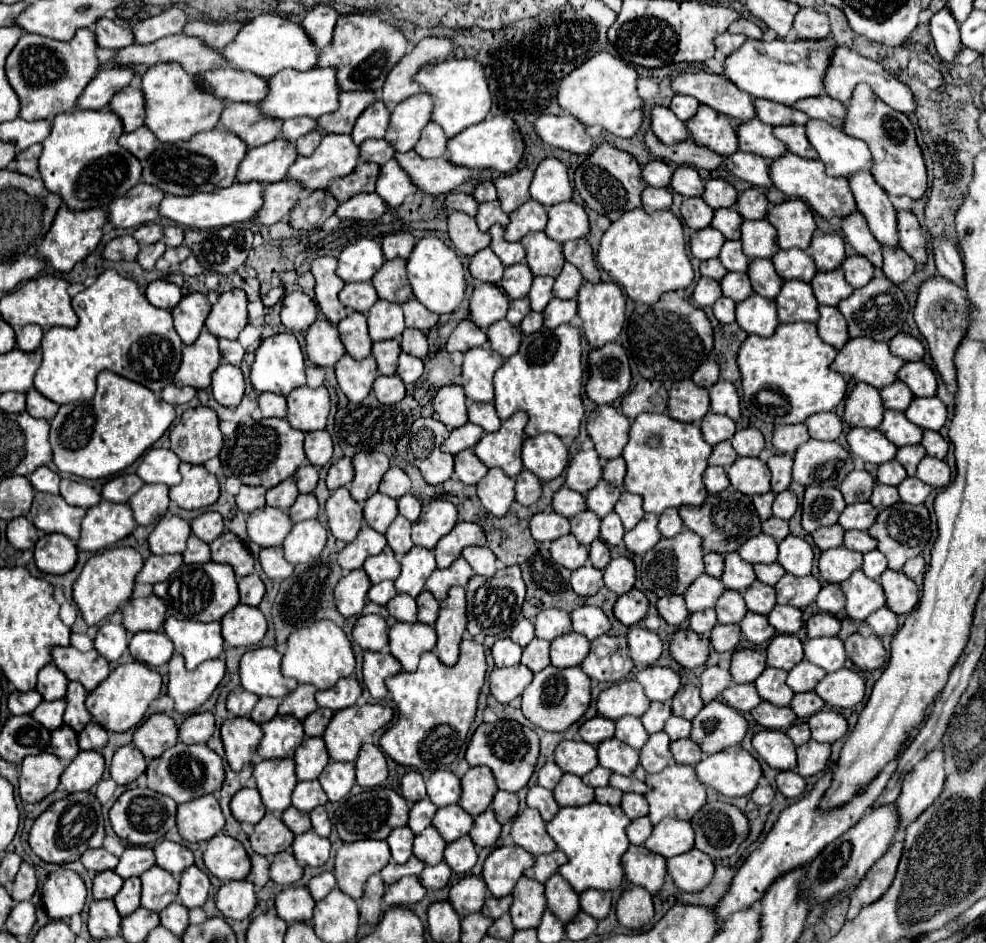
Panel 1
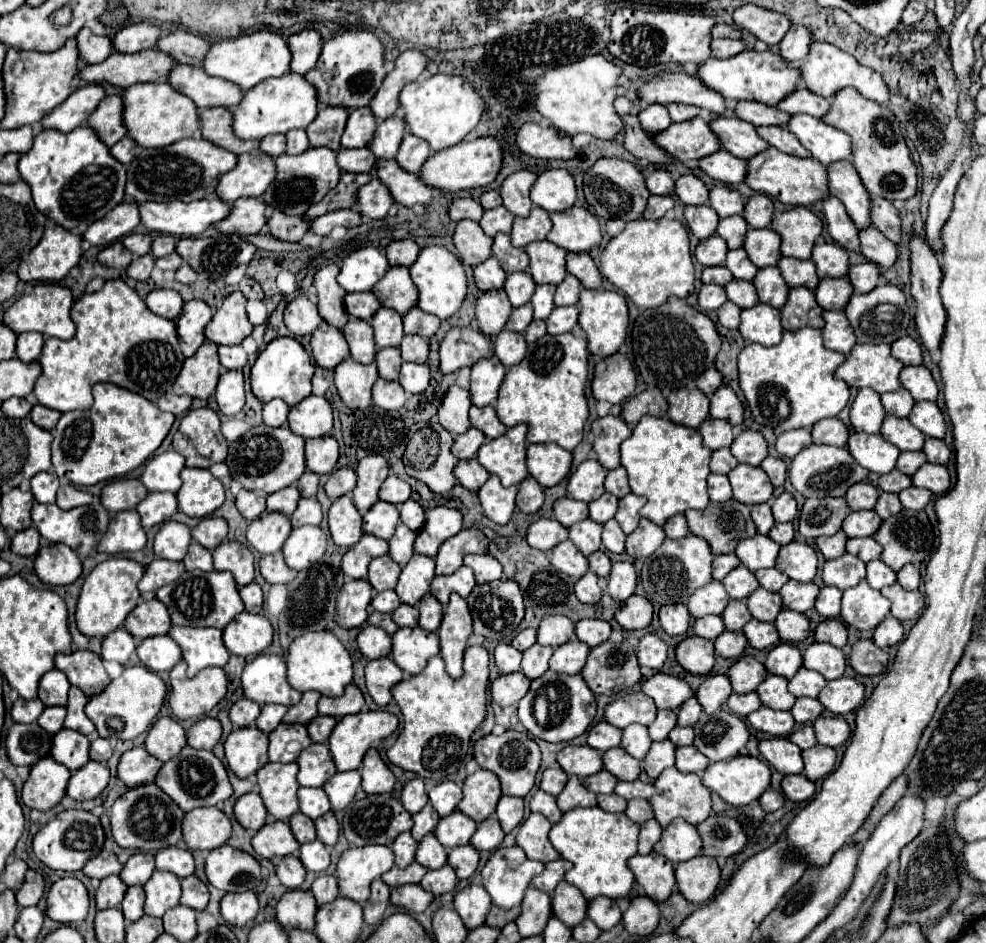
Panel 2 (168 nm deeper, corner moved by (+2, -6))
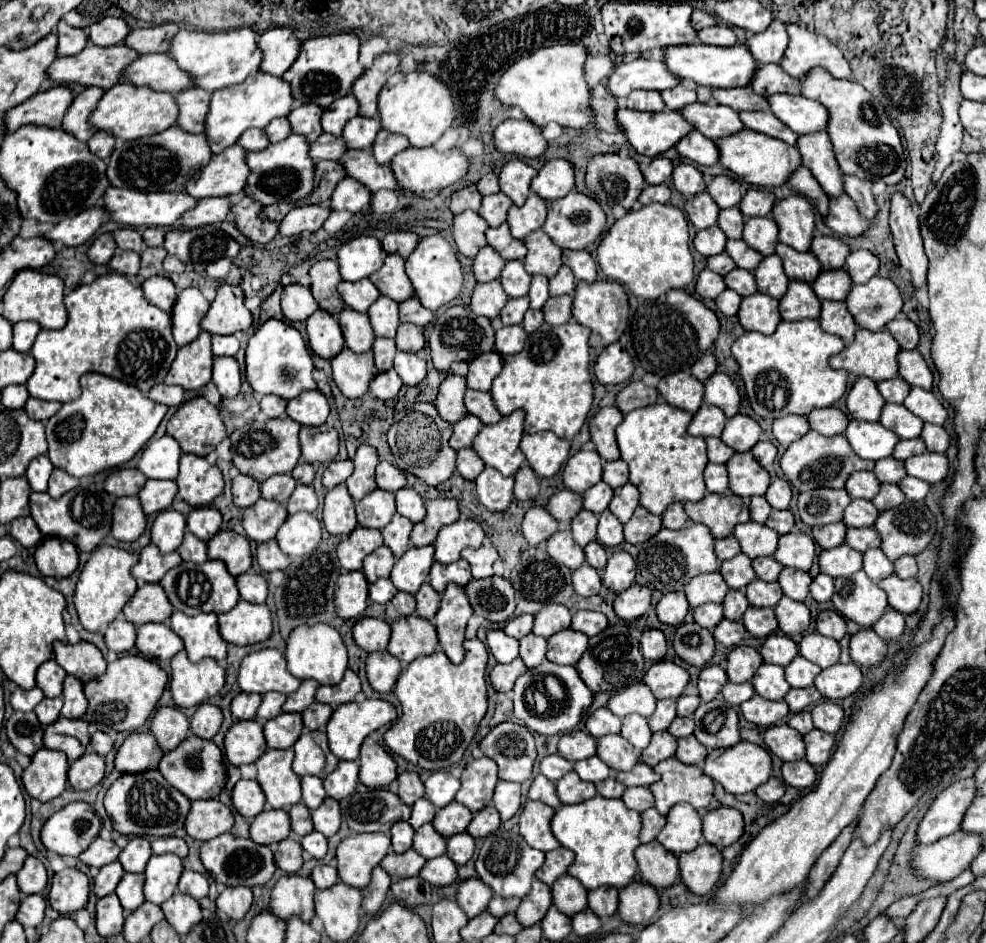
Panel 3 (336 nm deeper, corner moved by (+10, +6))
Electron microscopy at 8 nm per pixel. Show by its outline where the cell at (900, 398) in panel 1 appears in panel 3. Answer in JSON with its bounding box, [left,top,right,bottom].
[877,378,911,404]

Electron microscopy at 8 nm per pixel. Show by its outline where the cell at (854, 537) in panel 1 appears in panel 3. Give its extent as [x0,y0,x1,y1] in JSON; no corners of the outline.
[845,528,879,554]

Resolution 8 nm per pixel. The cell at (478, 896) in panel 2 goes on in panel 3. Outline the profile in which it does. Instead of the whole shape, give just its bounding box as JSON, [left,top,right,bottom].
[457,876,493,918]

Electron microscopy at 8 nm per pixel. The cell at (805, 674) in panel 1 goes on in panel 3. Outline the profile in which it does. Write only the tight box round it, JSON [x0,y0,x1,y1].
[785,656,821,688]

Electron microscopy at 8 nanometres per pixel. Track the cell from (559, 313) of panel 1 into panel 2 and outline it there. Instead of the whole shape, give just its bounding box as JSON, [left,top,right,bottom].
[547,306,579,334]

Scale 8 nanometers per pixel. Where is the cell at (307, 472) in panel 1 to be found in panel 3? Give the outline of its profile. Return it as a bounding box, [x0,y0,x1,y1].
[293,462,315,484]

